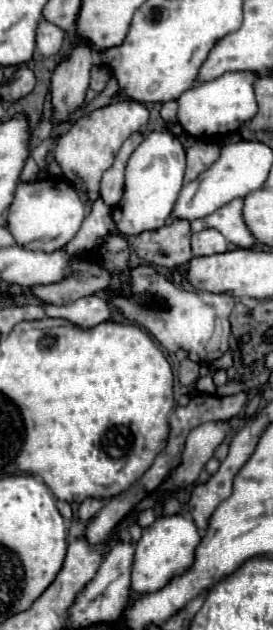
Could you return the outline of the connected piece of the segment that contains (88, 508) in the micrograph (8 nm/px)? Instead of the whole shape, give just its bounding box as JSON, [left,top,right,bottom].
[78,499,100,521]

